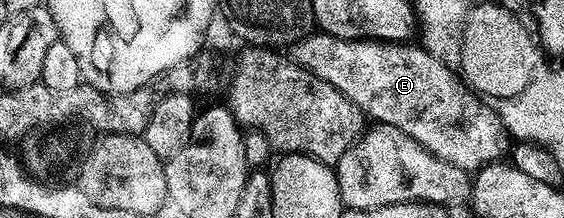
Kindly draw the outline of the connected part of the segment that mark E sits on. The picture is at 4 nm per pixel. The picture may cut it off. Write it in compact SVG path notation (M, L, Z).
M315 31L310 37L290 46L289 57L305 71L317 75L317 79L337 87L337 91L348 97L364 115L370 120L372 117L372 122L397 127L397 131L409 135L414 141L421 143L421 147L457 167L478 171L485 165L502 162L506 158L503 156L506 153L508 156L513 145L503 120L492 111L484 98L469 91L467 82L446 60L435 56L426 48L417 49L410 45L384 43L378 39L334 37L331 33Z

